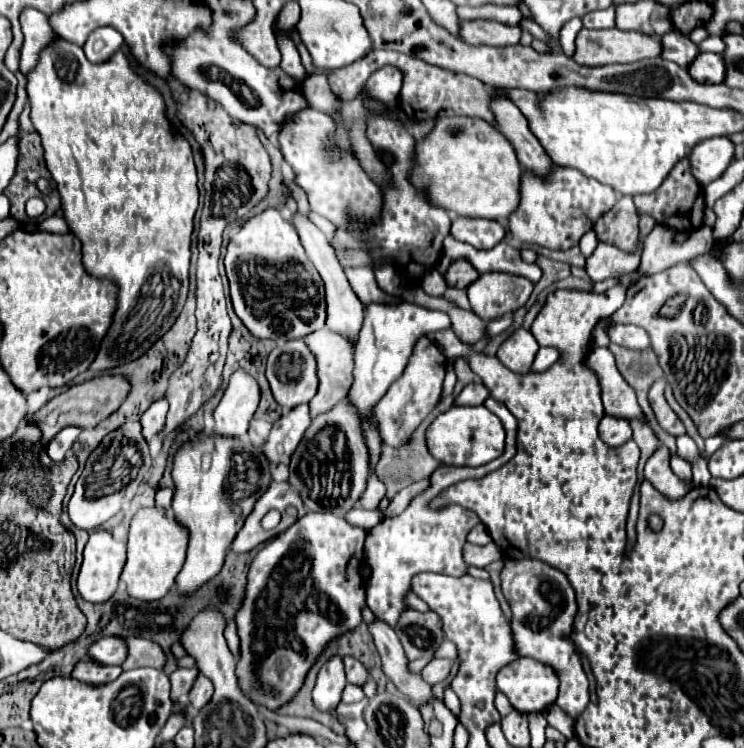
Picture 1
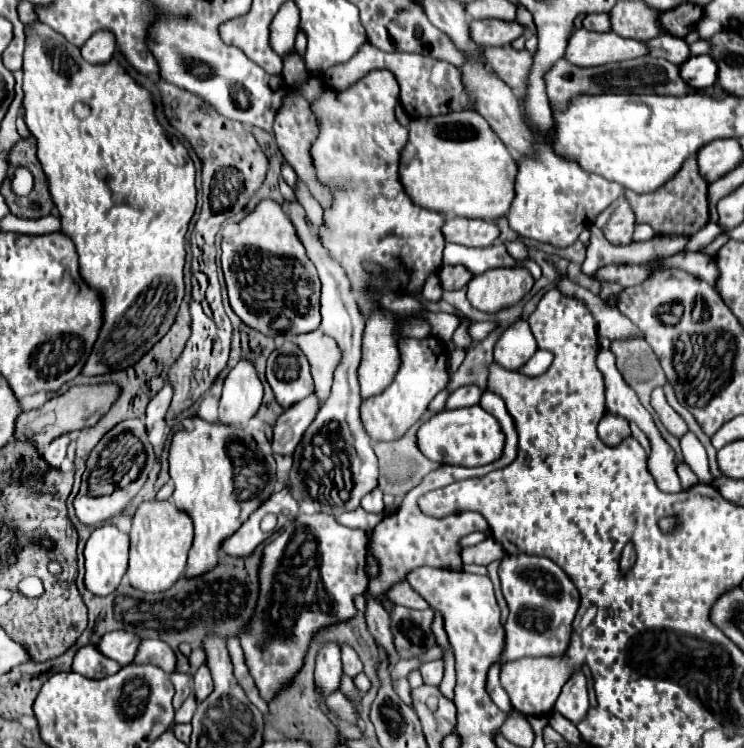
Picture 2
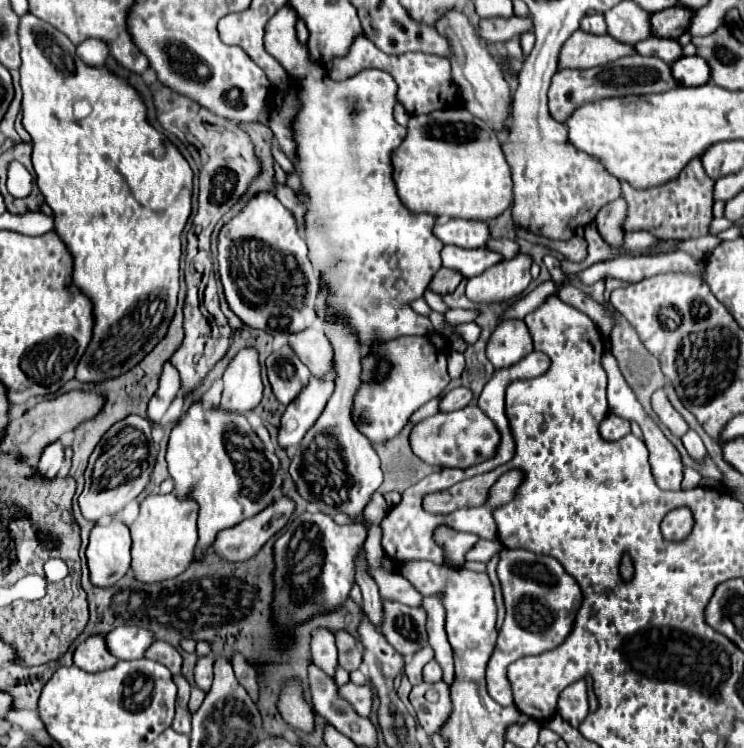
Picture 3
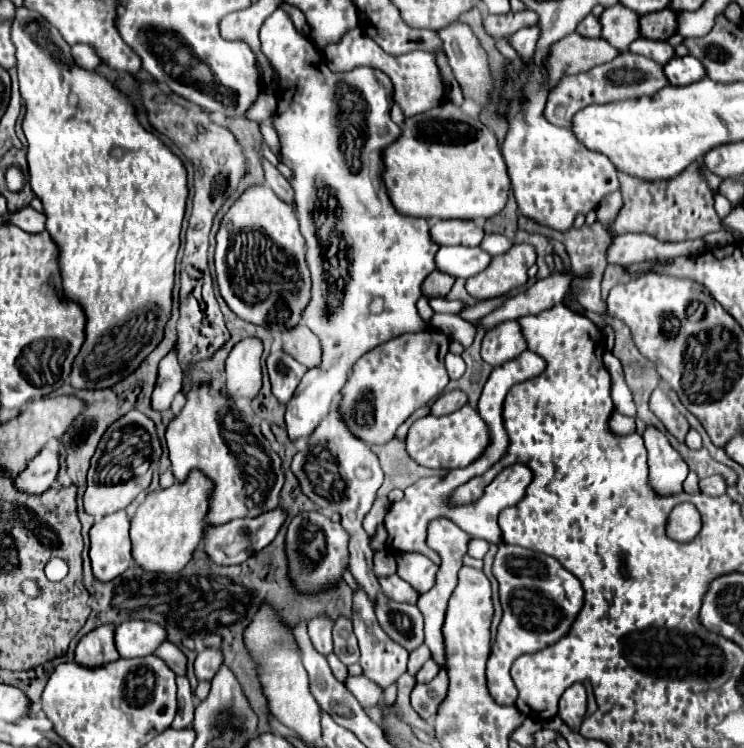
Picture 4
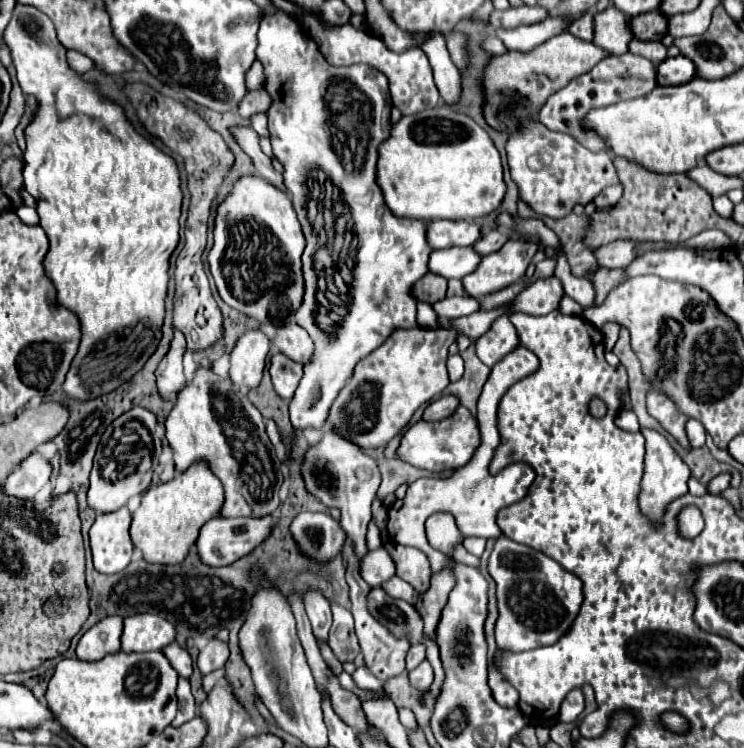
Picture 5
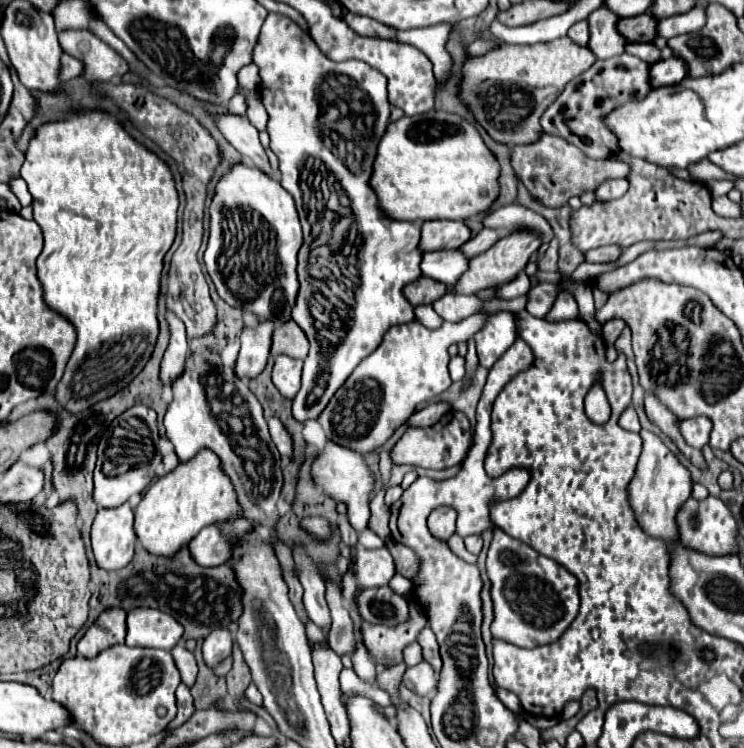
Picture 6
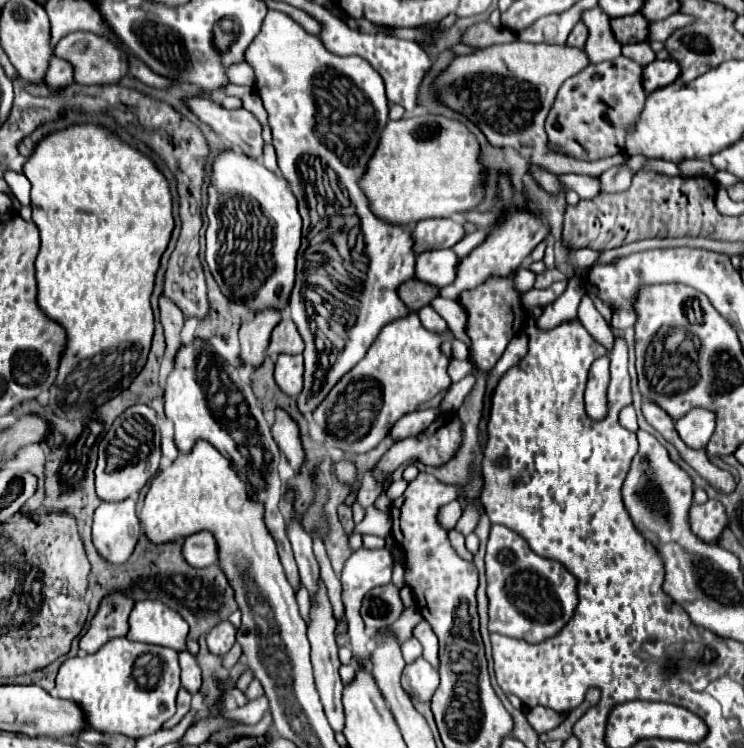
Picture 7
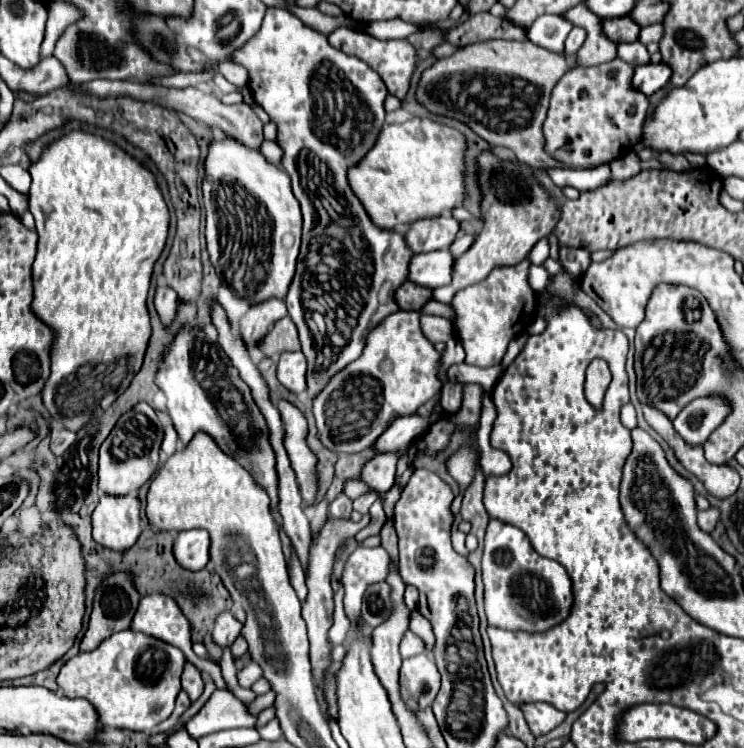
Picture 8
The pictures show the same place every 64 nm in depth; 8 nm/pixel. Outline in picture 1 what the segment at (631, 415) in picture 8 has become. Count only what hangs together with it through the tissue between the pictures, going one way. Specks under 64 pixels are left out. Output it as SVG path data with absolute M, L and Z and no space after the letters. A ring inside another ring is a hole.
M604 416L600 426L600 438L610 444L610 446L622 446L632 438L632 428L630 422L626 418L618 418L618 416Z

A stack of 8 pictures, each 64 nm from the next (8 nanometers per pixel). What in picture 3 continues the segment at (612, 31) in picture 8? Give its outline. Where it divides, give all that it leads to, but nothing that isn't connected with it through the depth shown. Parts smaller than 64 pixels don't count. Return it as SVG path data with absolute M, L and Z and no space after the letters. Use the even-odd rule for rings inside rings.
M674 6L674 8L666 8L662 12L652 14L650 22L652 22L654 36L662 36L662 38L682 36L686 32L686 28L690 26L692 14L694 14L694 10L688 10L684 6Z

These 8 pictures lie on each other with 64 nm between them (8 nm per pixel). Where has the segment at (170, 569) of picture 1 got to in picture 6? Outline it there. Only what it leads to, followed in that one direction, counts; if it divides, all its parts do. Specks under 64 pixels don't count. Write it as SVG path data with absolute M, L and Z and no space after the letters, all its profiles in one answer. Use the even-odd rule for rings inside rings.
M200 450L200 454L194 456L194 460L178 464L178 468L162 478L158 478L144 494L142 502L134 510L134 534L144 550L148 550L154 556L172 558L182 546L186 546L204 526L214 524L218 520L236 518L238 516L238 502L234 502L234 490L230 486L230 480L226 474L222 474L222 468L218 466L218 458L210 454L210 450Z

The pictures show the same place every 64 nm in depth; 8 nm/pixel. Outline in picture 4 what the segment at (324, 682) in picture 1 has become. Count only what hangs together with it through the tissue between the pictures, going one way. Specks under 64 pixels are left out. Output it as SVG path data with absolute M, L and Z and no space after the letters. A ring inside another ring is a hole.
M326 618L310 620L308 636L318 654L322 656L332 654L332 622L326 622Z

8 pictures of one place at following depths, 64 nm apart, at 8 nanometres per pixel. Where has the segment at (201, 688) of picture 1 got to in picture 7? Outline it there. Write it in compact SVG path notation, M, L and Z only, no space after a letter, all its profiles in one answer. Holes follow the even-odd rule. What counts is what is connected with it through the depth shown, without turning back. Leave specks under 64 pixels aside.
M220 622L218 626L214 626L214 630L210 630L210 634L206 636L206 644L208 650L216 656L226 654L236 640L236 628L230 622Z

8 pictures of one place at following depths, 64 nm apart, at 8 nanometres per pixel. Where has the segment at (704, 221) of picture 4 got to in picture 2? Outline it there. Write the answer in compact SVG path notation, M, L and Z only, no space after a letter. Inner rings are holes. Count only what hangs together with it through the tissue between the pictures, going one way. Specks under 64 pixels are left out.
M690 156L682 164L674 178L654 190L654 194L626 192L626 198L636 214L636 224L650 224L656 234L692 236L708 224L708 182L698 174L698 164L694 156Z

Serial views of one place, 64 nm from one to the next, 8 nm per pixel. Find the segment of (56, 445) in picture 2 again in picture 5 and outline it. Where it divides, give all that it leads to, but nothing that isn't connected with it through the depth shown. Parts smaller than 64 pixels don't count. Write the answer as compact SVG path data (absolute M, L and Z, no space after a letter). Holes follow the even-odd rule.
M32 454L28 456L14 474L8 476L8 480L2 484L2 490L16 498L34 498L38 490L42 490L52 474L52 464L40 456Z

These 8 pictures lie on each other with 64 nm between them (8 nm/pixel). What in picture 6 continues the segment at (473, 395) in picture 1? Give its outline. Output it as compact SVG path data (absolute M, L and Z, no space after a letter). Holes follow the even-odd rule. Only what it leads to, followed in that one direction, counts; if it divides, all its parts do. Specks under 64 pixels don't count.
M434 402L434 404L428 404L426 408L422 408L420 412L412 414L408 424L410 426L422 426L422 428L426 428L426 426L432 426L434 422L438 422L450 410L452 410L452 406L448 402Z

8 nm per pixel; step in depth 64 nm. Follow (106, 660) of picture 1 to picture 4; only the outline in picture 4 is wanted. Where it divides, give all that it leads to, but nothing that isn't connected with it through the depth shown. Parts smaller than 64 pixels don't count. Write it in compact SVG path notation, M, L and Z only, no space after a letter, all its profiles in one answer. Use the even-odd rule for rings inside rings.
M124 622L114 630L114 644L120 658L152 654L166 640L166 630L150 622Z

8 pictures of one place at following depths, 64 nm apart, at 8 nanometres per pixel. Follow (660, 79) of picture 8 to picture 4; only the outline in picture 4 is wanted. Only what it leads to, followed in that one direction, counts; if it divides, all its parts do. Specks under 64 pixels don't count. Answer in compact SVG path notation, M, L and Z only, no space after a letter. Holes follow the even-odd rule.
M676 56L664 66L664 70L670 84L674 86L688 86L690 82L698 82L706 76L702 62L698 62L698 58L694 56L684 56L684 58Z

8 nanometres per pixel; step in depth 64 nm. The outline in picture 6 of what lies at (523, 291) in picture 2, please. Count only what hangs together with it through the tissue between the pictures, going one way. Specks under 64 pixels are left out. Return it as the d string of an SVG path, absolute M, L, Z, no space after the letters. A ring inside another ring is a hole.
M516 232L516 234L510 234L508 238L502 238L494 248L490 248L484 254L470 260L470 270L466 270L466 274L462 274L462 278L454 286L454 292L456 294L478 294L480 290L498 288L498 286L514 280L526 268L532 252L536 252L540 246L542 246L540 238L536 238L536 234L530 234L530 232Z

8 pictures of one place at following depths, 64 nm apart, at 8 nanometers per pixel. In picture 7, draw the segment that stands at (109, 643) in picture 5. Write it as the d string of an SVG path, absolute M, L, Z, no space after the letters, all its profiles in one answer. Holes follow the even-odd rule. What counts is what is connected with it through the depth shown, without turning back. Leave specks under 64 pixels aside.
M110 594L102 600L98 614L92 618L88 632L80 638L80 650L86 654L94 654L112 638L126 636L128 630L128 616L134 608L132 598L124 594Z

